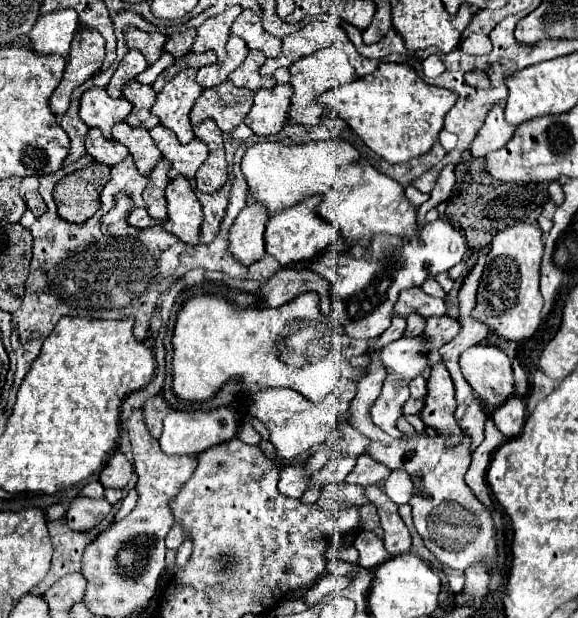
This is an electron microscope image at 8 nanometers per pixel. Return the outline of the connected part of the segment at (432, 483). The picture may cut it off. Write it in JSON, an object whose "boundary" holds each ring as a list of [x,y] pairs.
{"boundary":[[[372,360],[368,374],[358,382],[358,394],[350,404],[350,424],[370,440],[368,456],[390,470],[410,468],[408,472],[422,472],[422,492],[428,492],[432,498],[422,498],[418,494],[408,500],[408,506],[412,508],[414,528],[420,534],[424,546],[432,552],[432,556],[436,556],[444,566],[458,570],[466,570],[478,560],[482,560],[488,566],[488,570],[496,568],[496,530],[490,518],[490,510],[476,500],[476,496],[464,482],[464,474],[470,466],[470,438],[462,436],[462,442],[450,448],[438,434],[418,434],[412,438],[402,436],[394,440],[392,436],[376,428],[368,412],[376,396],[380,394],[380,384],[384,384],[384,376],[384,364],[376,364],[376,360]]]}

